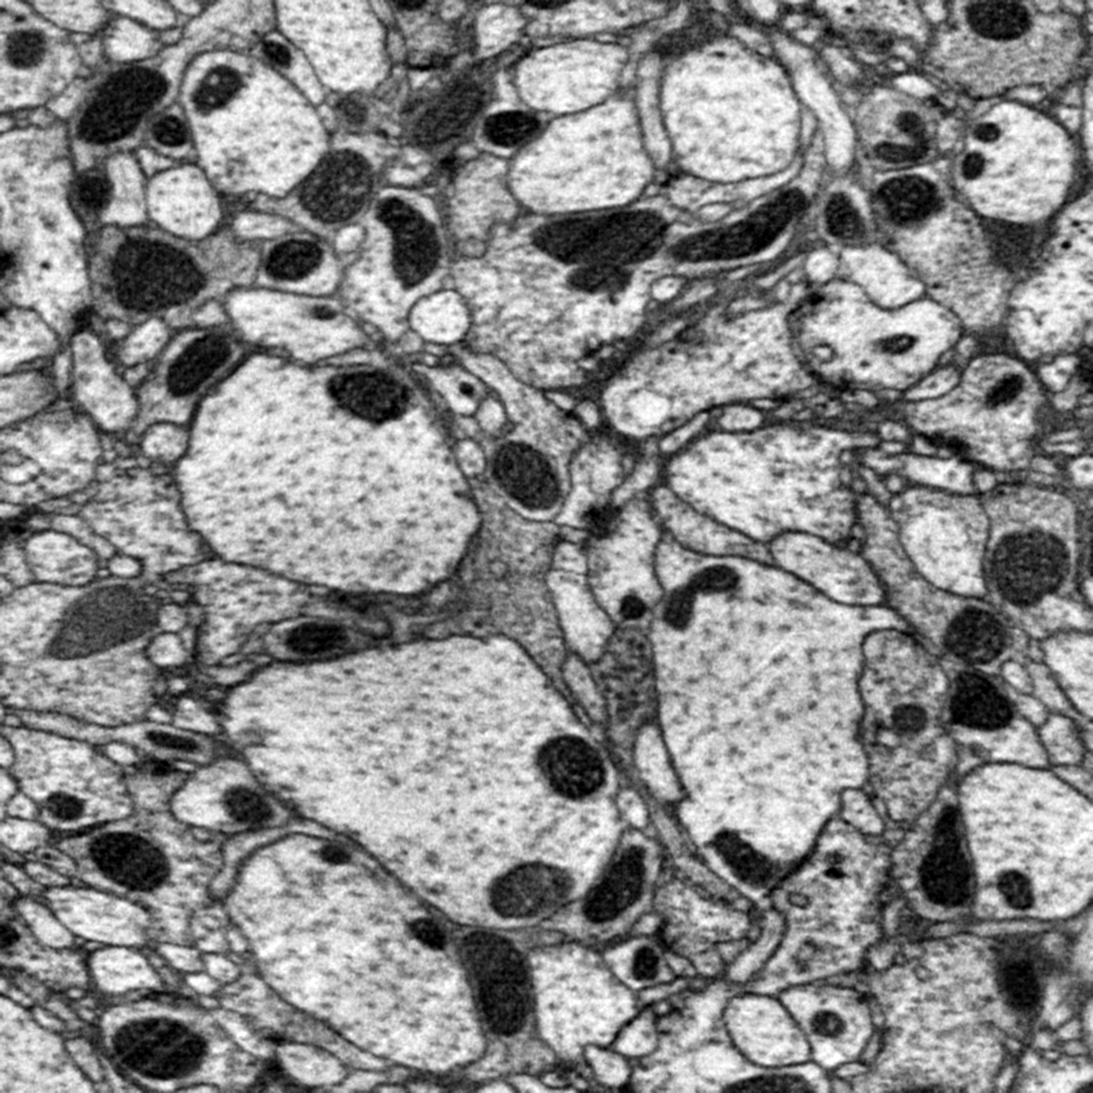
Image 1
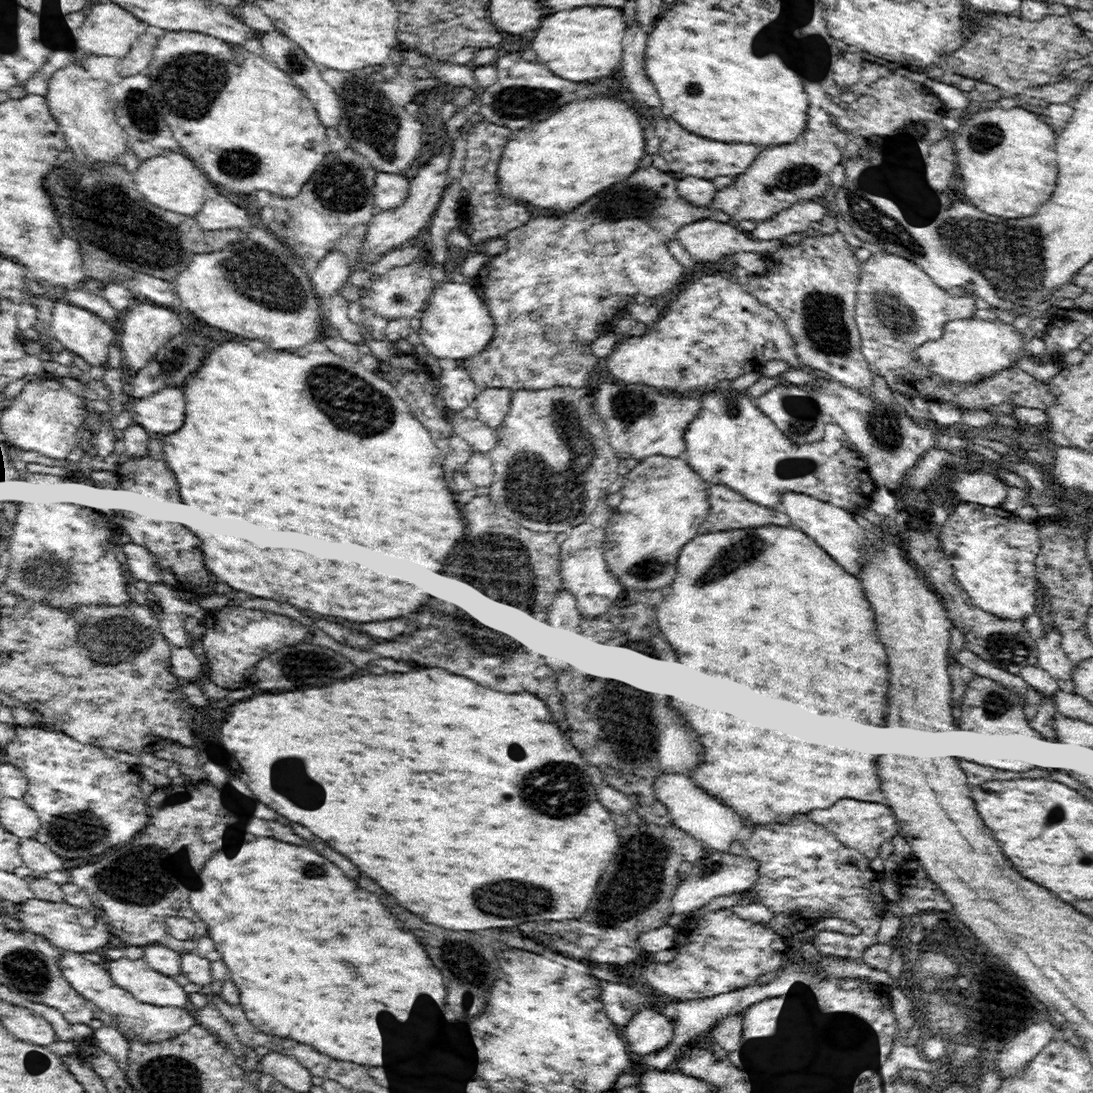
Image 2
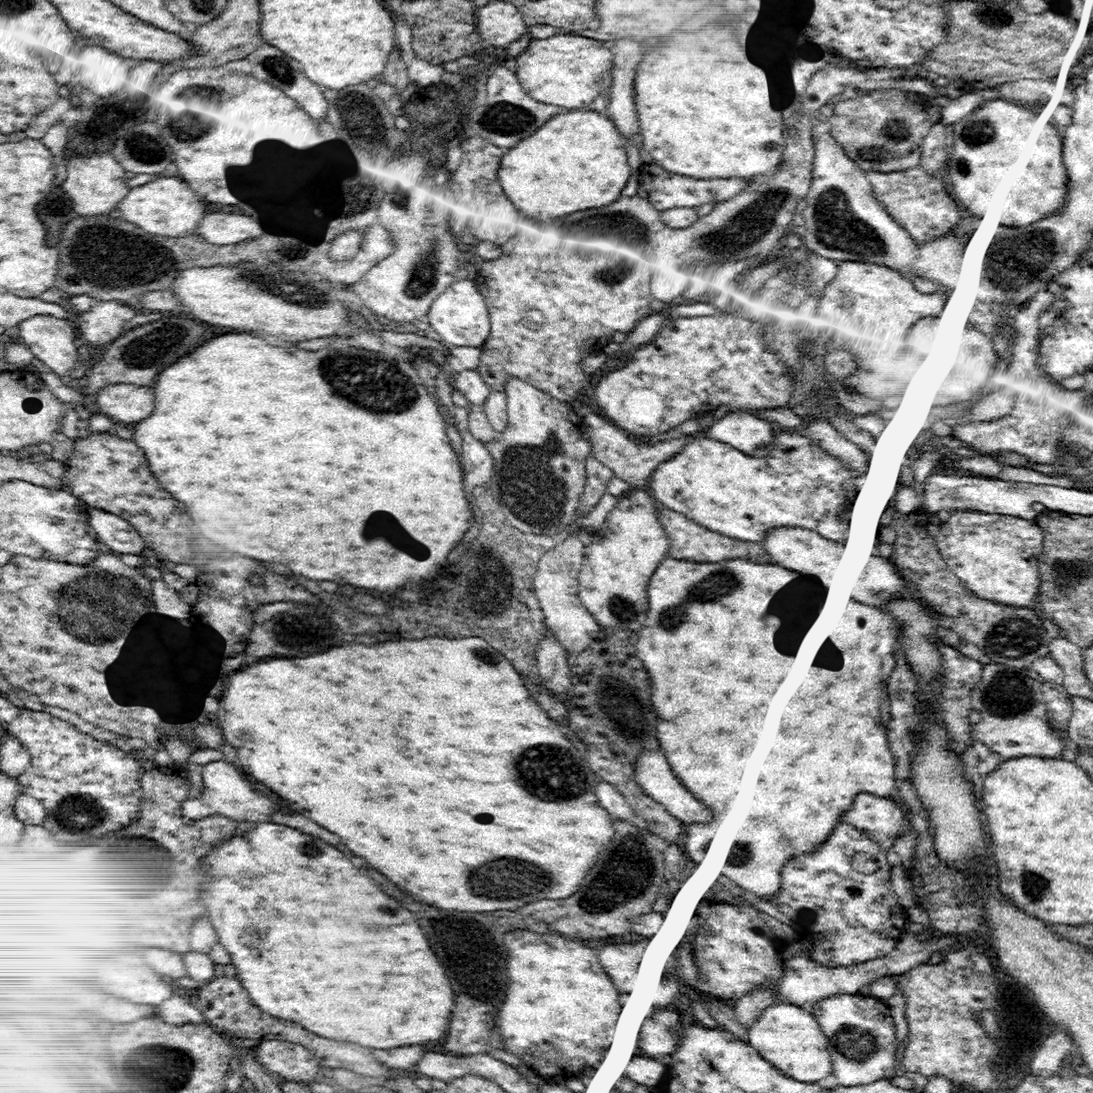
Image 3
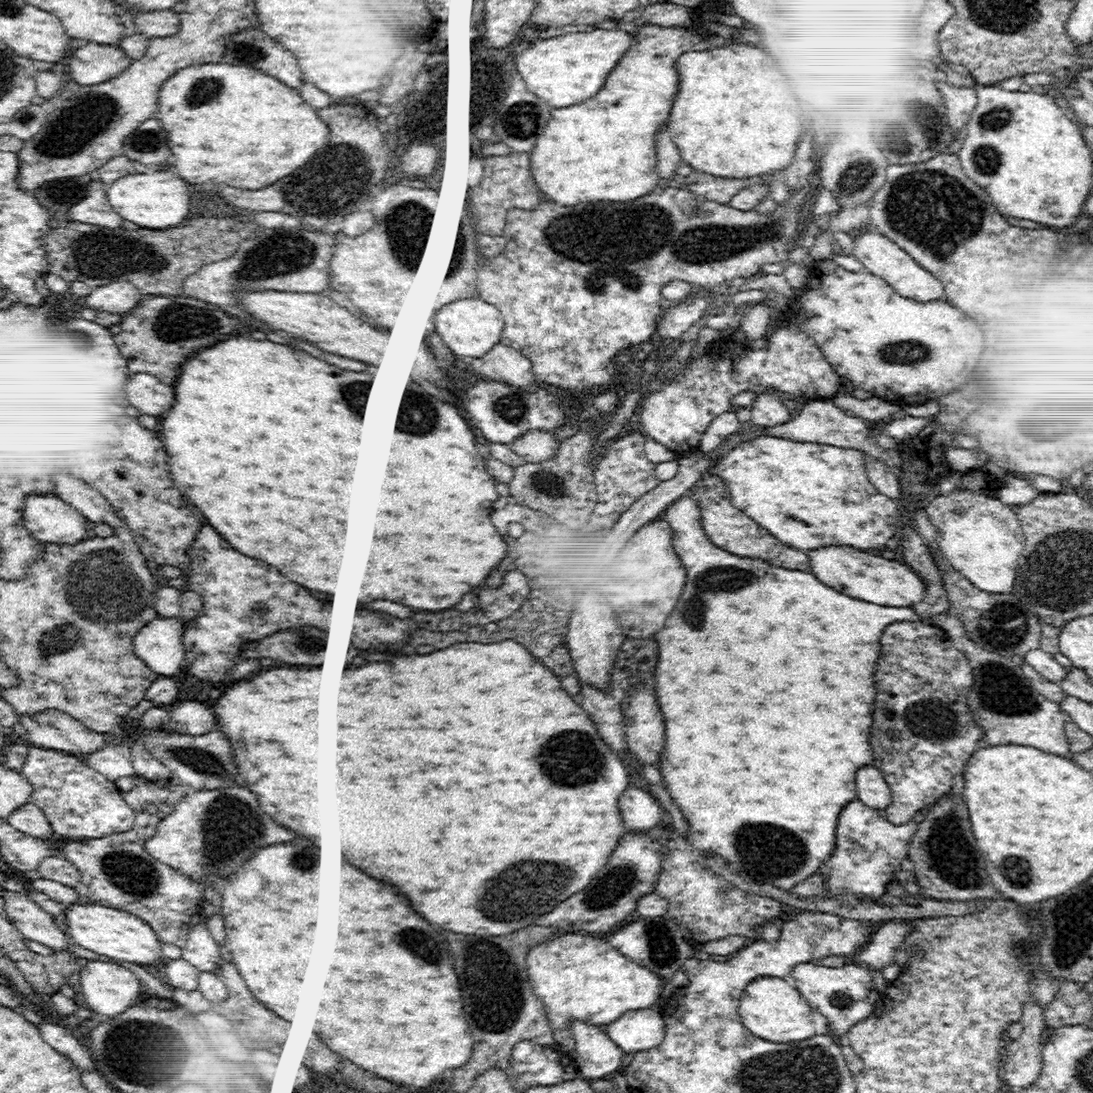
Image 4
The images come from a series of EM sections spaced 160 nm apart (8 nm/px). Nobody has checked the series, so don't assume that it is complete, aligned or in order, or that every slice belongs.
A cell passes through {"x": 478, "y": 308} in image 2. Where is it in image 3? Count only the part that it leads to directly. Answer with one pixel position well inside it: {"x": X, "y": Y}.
{"x": 462, "y": 317}

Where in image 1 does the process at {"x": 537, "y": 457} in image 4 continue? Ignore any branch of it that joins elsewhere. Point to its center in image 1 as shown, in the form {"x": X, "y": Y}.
{"x": 492, "y": 416}

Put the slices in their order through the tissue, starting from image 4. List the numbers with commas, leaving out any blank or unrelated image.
4, 1, 3, 2

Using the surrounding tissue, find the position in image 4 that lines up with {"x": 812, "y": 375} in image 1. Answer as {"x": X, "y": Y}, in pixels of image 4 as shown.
{"x": 849, "y": 378}

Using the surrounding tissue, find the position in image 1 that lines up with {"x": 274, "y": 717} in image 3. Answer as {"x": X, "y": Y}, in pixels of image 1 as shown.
{"x": 285, "y": 722}

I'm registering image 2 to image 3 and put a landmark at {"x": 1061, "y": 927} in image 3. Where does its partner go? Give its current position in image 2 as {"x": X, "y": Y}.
{"x": 1051, "y": 903}

